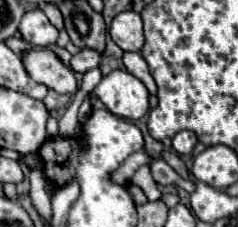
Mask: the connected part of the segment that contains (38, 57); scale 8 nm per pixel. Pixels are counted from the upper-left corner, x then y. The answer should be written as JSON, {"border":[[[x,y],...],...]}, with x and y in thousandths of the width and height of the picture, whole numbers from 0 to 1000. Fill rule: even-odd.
{"border":[[[122,216],[80,233],[113,330],[155,357],[197,374],[206,392],[239,410],[282,410],[315,419],[324,401],[324,357],[307,313],[265,286],[265,269],[239,269],[239,242],[214,216]]]}

